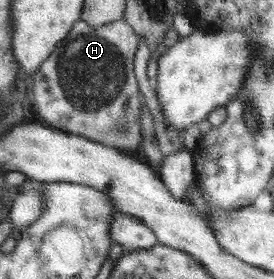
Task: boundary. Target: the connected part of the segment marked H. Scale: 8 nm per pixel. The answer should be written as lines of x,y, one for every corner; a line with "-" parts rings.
80,20
33,73
32,93
42,123
131,153
142,141
135,53
139,37
127,21
92,26

